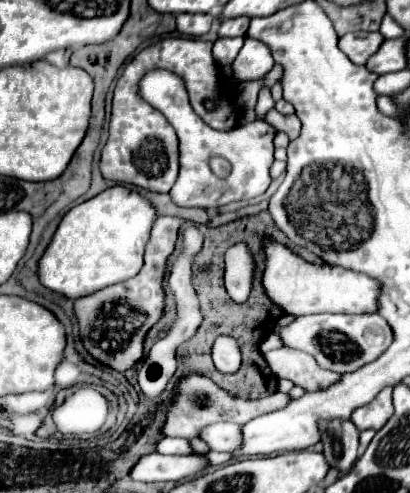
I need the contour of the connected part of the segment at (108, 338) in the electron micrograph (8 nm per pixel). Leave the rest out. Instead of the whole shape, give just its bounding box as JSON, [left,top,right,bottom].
[74,217,182,373]

